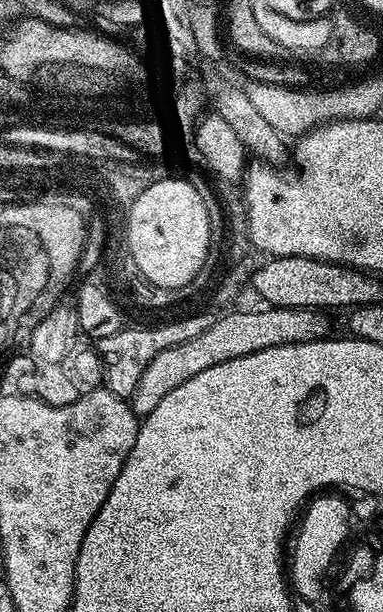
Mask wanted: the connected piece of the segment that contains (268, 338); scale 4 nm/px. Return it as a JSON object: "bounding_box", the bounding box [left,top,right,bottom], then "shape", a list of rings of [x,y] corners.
{"bounding_box":[129,307,331,419],"shape":[[[255,307],[252,311],[223,312],[219,316],[215,316],[210,325],[200,331],[200,335],[192,335],[192,339],[184,339],[184,343],[176,343],[160,351],[160,355],[148,363],[140,375],[133,397],[129,398],[130,408],[139,419],[147,417],[152,407],[156,407],[164,395],[176,391],[180,383],[188,383],[188,379],[200,375],[200,371],[208,371],[208,367],[216,367],[216,363],[228,363],[228,359],[240,359],[268,347],[325,341],[331,336],[330,321],[326,318],[329,316],[317,309]]]}

